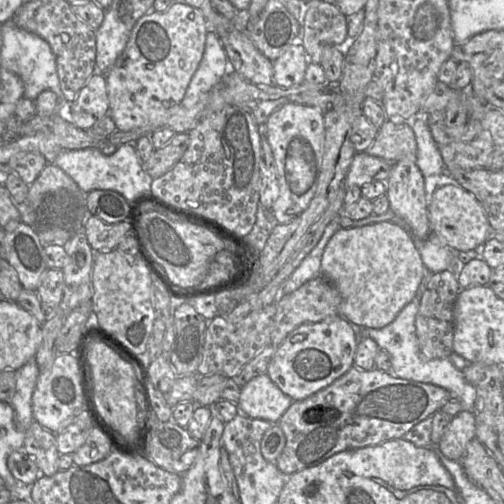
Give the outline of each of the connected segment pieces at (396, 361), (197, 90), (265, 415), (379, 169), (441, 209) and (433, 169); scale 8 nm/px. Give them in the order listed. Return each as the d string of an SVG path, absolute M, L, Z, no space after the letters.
M426 272L426 277L420 284L415 297L399 312L399 314L396 316L393 322L391 322L389 325L381 329L363 328L360 332L360 336L370 337L372 340L374 340L377 343L379 349L386 351L390 355L391 373L394 376L400 379L411 380L421 383L429 383L432 385L442 387L448 390L452 394L453 398L459 399L460 403L463 406L463 410L473 411L476 402L476 387L473 386L468 381L466 381L462 372L453 365L450 358L425 360L421 357L418 339L416 336L415 318L420 306L422 295L425 291L427 275L429 274Z
M209 30L203 57L188 85L181 105L195 105L199 101L198 95L209 93L229 70L229 60L219 36L214 30Z
M267 373L247 382L237 403L240 413L253 418L277 424L291 406L293 400L283 393Z
M365 151L356 153L344 180L344 187L345 189L353 186L362 188L365 184L374 181L386 182L389 178L391 168L392 163L371 156Z
M445 184L434 187L427 202L430 233L437 235L440 240L454 251L468 251L482 246L491 236L492 230L487 216L475 196L465 190L460 184Z
M419 115L410 122L417 144L416 165L424 178L446 172L446 166L432 137L426 116Z

